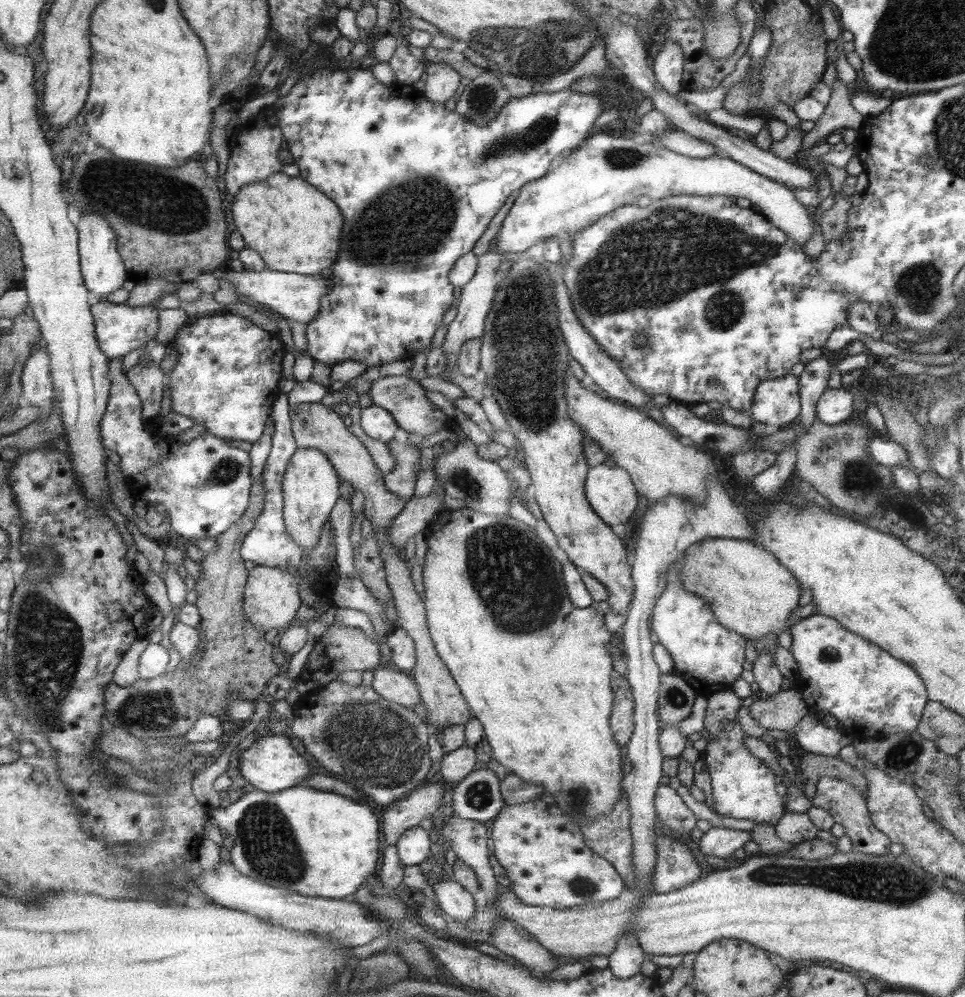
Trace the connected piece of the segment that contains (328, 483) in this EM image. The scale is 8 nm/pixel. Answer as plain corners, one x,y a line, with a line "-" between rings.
296,448
291,455
283,475
283,522
286,523
286,531
290,539
293,539
303,550
313,550
317,545
318,538
322,536
323,524
327,522
327,514
335,500
339,498
337,492
337,476
331,468
329,459
316,448

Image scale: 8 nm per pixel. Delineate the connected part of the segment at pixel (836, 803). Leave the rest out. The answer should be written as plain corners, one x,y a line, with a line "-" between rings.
821,776
815,785
815,793
810,800
810,806
823,808
831,815
834,822
843,827
844,835
849,838
852,850
863,854
875,854
881,856
888,853
890,840
881,831
871,824
870,816
866,807
866,801
858,788
855,790
841,790
843,784
831,777

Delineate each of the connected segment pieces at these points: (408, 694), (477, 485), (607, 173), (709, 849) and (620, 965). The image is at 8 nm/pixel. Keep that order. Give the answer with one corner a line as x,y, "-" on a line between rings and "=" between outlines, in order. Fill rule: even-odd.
382,665
372,672
370,687
388,701
412,709
421,701
417,684
395,667
=
466,437
458,443
447,446
446,453
433,458
432,470
435,480
443,488
446,497
465,502
465,508
476,510
481,514
509,516
511,495
517,494
510,476
503,472
495,461
485,460
475,453
475,445
=
599,132
592,134
591,138
587,138
583,145
577,147
574,152
565,155
545,177
522,186
519,196
513,201
506,216
501,220
499,230
492,238
489,247
499,253
514,252
523,255
527,248
537,242
552,240
560,232
571,233
583,230
587,225
597,221
598,218
605,217
612,210
633,205
639,196
647,196
654,201
657,198
667,198
667,196
677,196
677,194
747,198
751,206
755,205
759,208
759,213
766,217
767,222
778,227
787,237
791,237
801,246
814,230
809,211
796,199
793,189
777,186
771,179
767,180
766,176
752,171
742,163
735,162
733,159
729,160
719,154
707,156
707,158
691,158
671,150
655,148
655,146
651,146
651,142
643,142
637,138
=
711,827
697,841
701,855
729,859
736,848
751,840
749,831
733,830
725,827
=
626,932
618,940
616,949
608,956
608,970
619,979
635,977
640,972
644,959
645,954
634,936

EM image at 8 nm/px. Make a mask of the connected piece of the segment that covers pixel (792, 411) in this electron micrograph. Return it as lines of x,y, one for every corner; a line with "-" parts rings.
787,374
781,378
761,381
747,413
755,422
781,427
797,417
799,409
798,377

